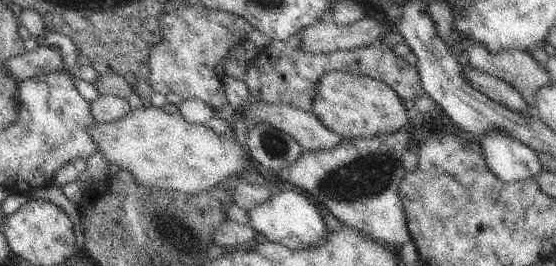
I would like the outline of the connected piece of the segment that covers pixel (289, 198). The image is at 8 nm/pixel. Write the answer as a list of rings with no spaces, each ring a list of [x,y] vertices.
[[[294,190],[272,194],[267,202],[256,206],[249,213],[249,226],[262,239],[282,244],[291,250],[323,246],[331,231],[325,226],[322,212],[313,203],[304,193],[298,194]]]

